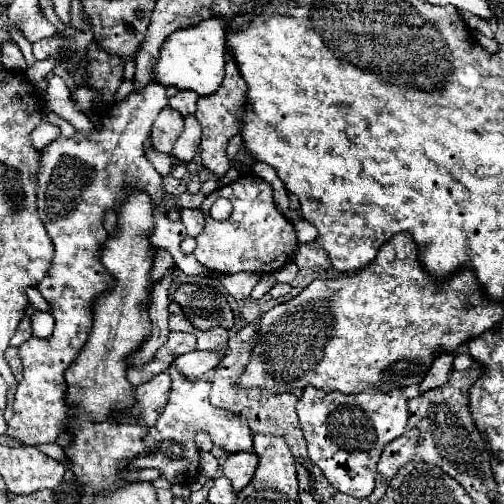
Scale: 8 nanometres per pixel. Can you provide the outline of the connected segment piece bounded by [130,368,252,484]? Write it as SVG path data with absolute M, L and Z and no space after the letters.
M170 368L168 372L172 376L172 390L170 390L168 406L164 408L158 422L152 428L148 428L148 434L144 436L144 444L150 452L134 458L130 462L130 470L156 468L162 472L162 476L170 484L188 484L188 480L192 480L198 474L198 450L194 446L196 430L208 432L212 442L216 446L224 448L228 454L234 454L240 450L250 450L252 434L250 434L246 420L242 420L242 416L236 416L226 410L218 410L218 408L210 406L210 402L208 402L210 382L186 380L174 368Z

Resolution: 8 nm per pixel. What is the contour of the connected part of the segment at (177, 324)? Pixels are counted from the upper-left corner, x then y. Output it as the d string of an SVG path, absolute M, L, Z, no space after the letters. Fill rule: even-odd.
M170 302L170 316L168 316L168 324L170 324L170 330L178 330L178 332L194 332L192 324L186 320L182 308L178 302Z

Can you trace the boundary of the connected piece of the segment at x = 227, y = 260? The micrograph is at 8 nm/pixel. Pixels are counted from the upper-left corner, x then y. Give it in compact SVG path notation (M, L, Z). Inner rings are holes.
M246 172L246 174L242 174L236 182L226 184L226 186L222 186L222 188L214 190L212 194L208 194L206 200L204 200L204 204L202 204L202 212L204 212L206 224L204 224L204 230L202 230L202 232L198 234L198 238L196 238L196 244L198 244L196 250L194 250L196 260L198 260L204 268L208 268L208 270L212 270L212 272L218 272L218 274L234 274L234 272L274 274L274 272L280 270L284 264L292 262L294 250L296 250L296 246L298 246L298 238L296 238L296 232L294 232L292 222L278 210L278 206L276 206L272 194L274 194L272 186L270 186L266 180L258 178L254 172ZM220 196L228 198L228 200L232 202L232 206L234 206L230 218L228 218L228 220L222 220L222 222L210 218L210 208L212 208L214 200L220 198Z

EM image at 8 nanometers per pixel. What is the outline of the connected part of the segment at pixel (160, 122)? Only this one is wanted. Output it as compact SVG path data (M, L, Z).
M170 106L162 108L162 112L156 116L156 120L152 124L152 134L150 134L152 146L160 152L170 152L182 132L182 124L184 124L182 114L178 114Z

